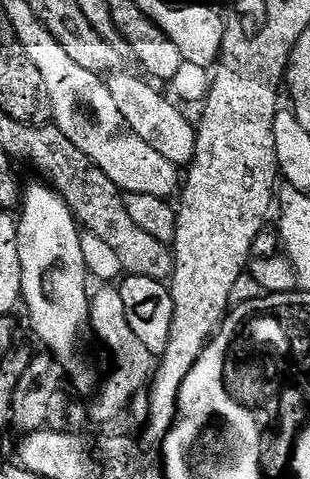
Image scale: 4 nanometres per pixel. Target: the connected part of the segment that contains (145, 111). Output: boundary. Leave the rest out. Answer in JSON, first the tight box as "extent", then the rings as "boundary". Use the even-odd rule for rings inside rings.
{"extent":[106,69,195,164],"boundary":[[[119,69],[106,79],[112,98],[116,100],[116,109],[122,114],[123,124],[133,134],[148,141],[148,145],[152,145],[152,149],[156,149],[156,153],[168,157],[170,163],[189,164],[194,157],[195,124],[191,120],[189,123],[182,116],[183,108],[177,102],[171,101],[169,98],[166,100],[154,88],[157,86],[153,82],[147,81],[141,74],[138,75],[129,75],[126,69]]]}

